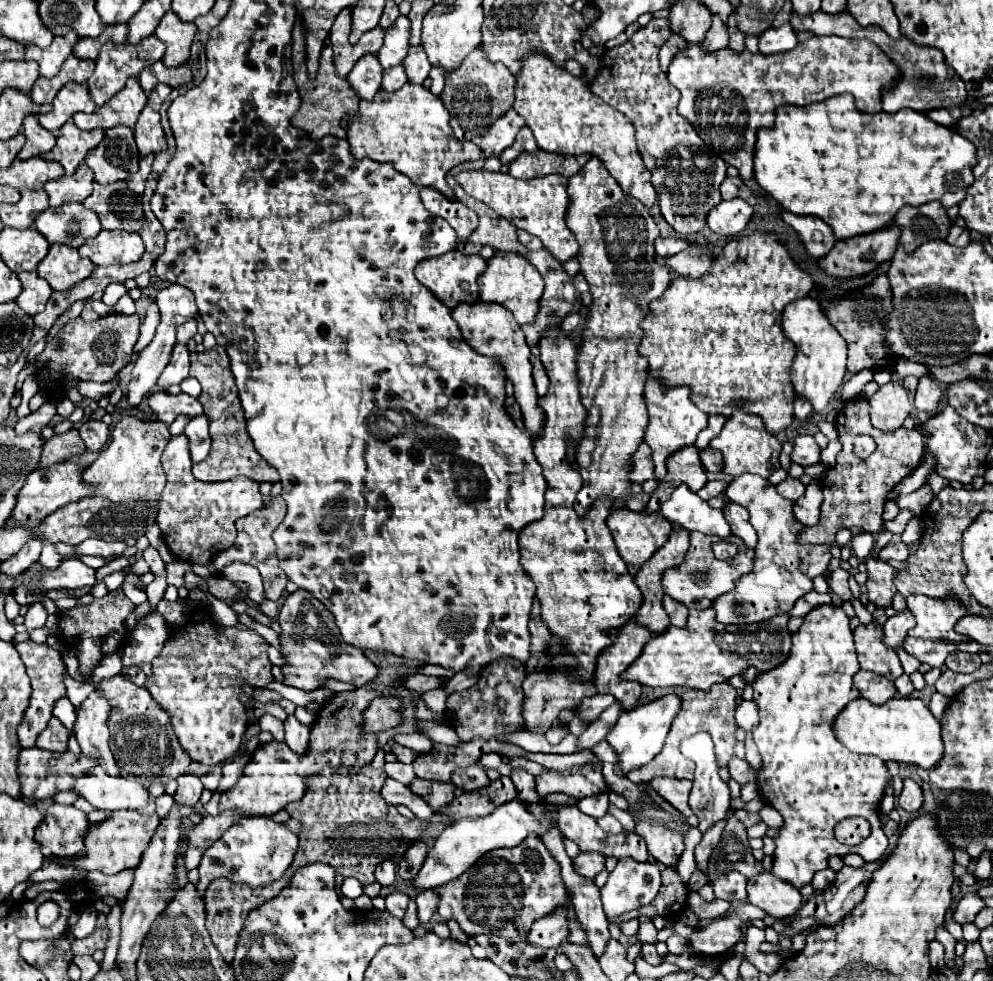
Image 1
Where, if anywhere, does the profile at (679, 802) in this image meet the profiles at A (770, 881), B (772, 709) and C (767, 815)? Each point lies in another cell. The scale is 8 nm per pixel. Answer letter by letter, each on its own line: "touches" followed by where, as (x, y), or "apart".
A: apart
B: apart
C: apart

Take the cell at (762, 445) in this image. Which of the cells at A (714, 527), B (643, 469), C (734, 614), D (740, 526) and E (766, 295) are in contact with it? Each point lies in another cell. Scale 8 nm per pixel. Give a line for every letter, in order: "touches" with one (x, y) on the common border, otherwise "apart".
A: apart
B: apart
C: touches (753, 473)
D: apart
E: touches (754, 414)

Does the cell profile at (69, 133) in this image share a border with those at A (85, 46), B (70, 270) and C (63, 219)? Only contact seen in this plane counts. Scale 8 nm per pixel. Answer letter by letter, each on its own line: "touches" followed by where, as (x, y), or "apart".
A: apart
B: apart
C: apart

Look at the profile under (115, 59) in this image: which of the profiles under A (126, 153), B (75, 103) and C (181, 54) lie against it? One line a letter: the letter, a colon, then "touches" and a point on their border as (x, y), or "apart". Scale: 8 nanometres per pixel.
A: apart
B: touches (90, 95)
C: touches (163, 43)

